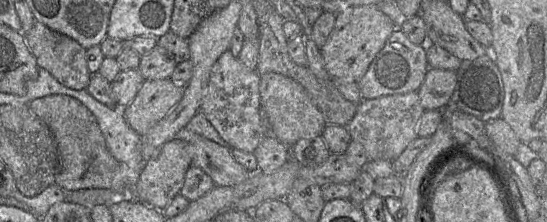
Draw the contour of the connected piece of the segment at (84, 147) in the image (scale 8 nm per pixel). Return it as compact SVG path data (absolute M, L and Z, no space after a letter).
M47 95L28 104L30 110L50 128L59 155L56 185L65 191L109 189L120 198L135 199L134 175L130 175L110 153L96 117L81 102L68 95Z

